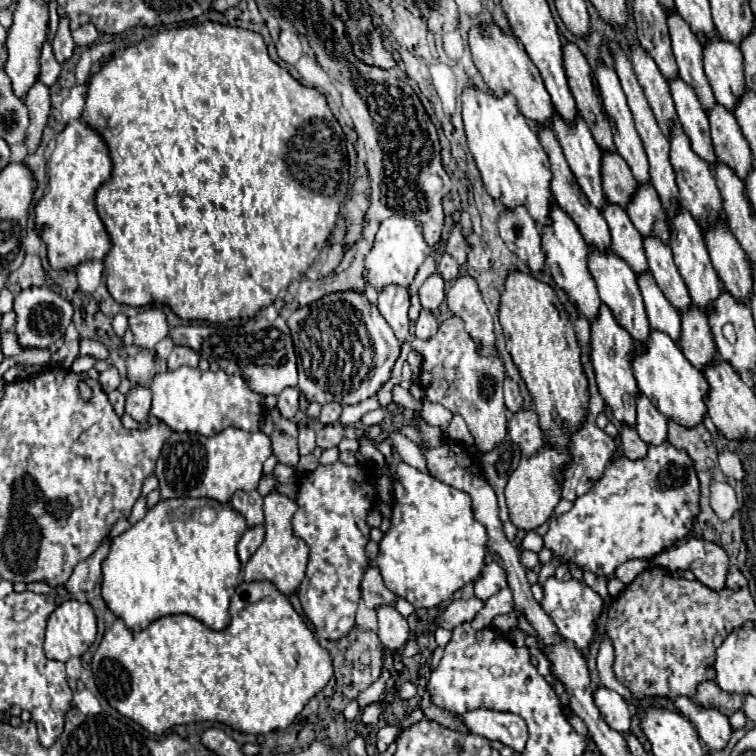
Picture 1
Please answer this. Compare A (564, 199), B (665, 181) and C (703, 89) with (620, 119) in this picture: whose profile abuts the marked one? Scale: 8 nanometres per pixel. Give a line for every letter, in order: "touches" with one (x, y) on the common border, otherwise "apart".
A: apart
B: touches (634, 123)
C: apart

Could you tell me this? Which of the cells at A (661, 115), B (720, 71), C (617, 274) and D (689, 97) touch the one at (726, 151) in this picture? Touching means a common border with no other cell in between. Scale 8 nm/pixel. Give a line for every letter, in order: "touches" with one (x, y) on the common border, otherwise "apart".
A: apart
B: touches (725, 107)
C: apart
D: touches (711, 139)

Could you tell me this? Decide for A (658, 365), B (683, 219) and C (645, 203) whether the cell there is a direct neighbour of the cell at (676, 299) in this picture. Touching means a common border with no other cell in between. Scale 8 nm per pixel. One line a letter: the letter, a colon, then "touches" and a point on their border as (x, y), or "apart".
A: apart
B: touches (681, 274)
C: touches (659, 240)

